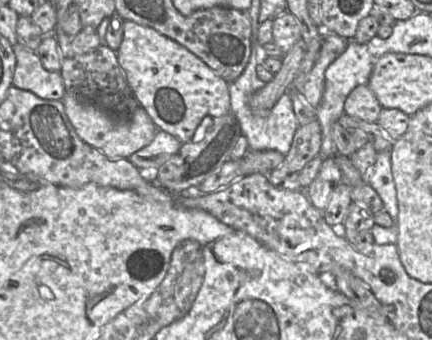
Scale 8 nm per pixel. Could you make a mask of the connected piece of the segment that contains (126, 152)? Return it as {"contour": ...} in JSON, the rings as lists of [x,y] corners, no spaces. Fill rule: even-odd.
{"contour":[[[66,90],[61,100],[65,112],[77,135],[112,159],[128,159],[133,153],[150,144],[158,128],[147,111],[137,105],[128,119],[116,118],[91,102],[81,101],[75,94]]]}

